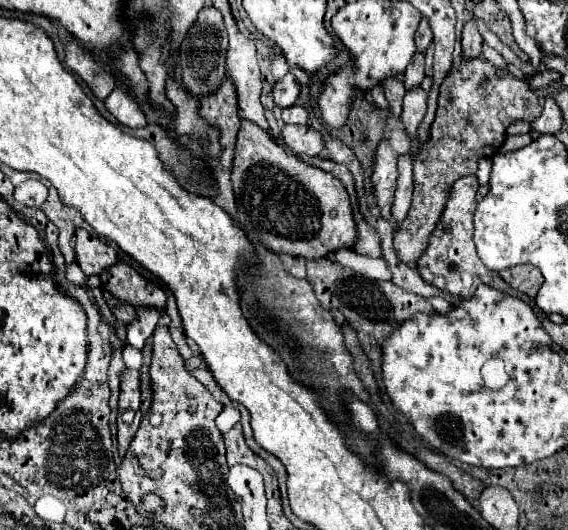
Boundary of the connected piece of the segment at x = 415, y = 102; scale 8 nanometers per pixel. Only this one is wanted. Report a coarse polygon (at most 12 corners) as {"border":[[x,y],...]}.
{"border":[[421,86],[405,92],[401,122],[415,140],[427,110]]}

